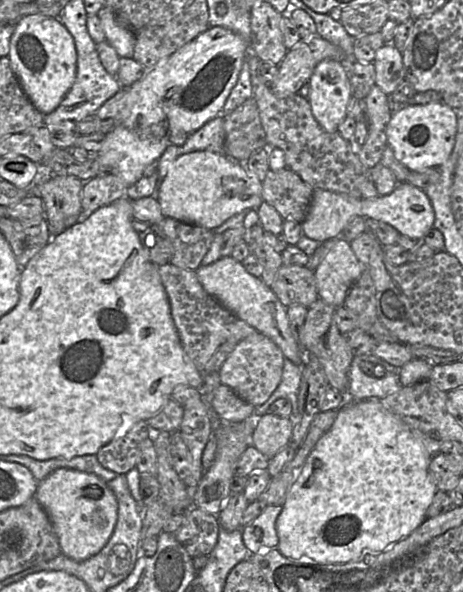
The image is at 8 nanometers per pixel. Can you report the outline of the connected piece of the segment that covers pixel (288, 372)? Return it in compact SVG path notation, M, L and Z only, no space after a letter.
M284 357L282 377L279 385L271 394L269 399L255 408L254 414L264 416L269 413L269 407L279 398L290 400L292 414L290 417L296 417L298 413L298 392L302 377L302 366L295 365L292 361Z

